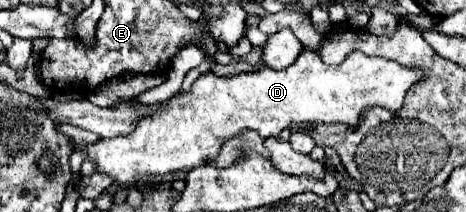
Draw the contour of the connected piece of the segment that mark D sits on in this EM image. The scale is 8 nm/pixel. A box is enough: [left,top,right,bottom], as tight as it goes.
[70,50,422,186]

